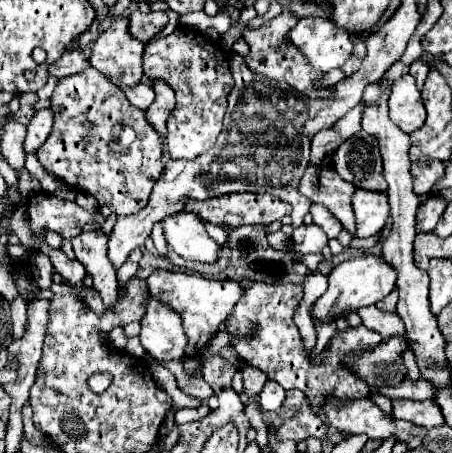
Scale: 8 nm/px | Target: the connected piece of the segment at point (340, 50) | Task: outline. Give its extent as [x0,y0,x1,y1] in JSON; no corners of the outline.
[288,18,352,72]

